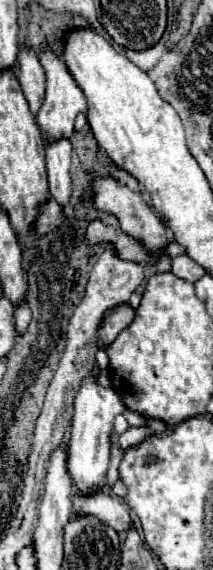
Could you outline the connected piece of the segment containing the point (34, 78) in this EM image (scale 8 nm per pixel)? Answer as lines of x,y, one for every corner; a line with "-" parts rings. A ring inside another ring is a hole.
23,45
19,51
19,69
17,69
17,79
23,87
23,93
29,101
31,113
37,115
41,103
43,103
43,95
45,95
45,71
39,63
39,57
35,53
35,49
31,49
29,45

